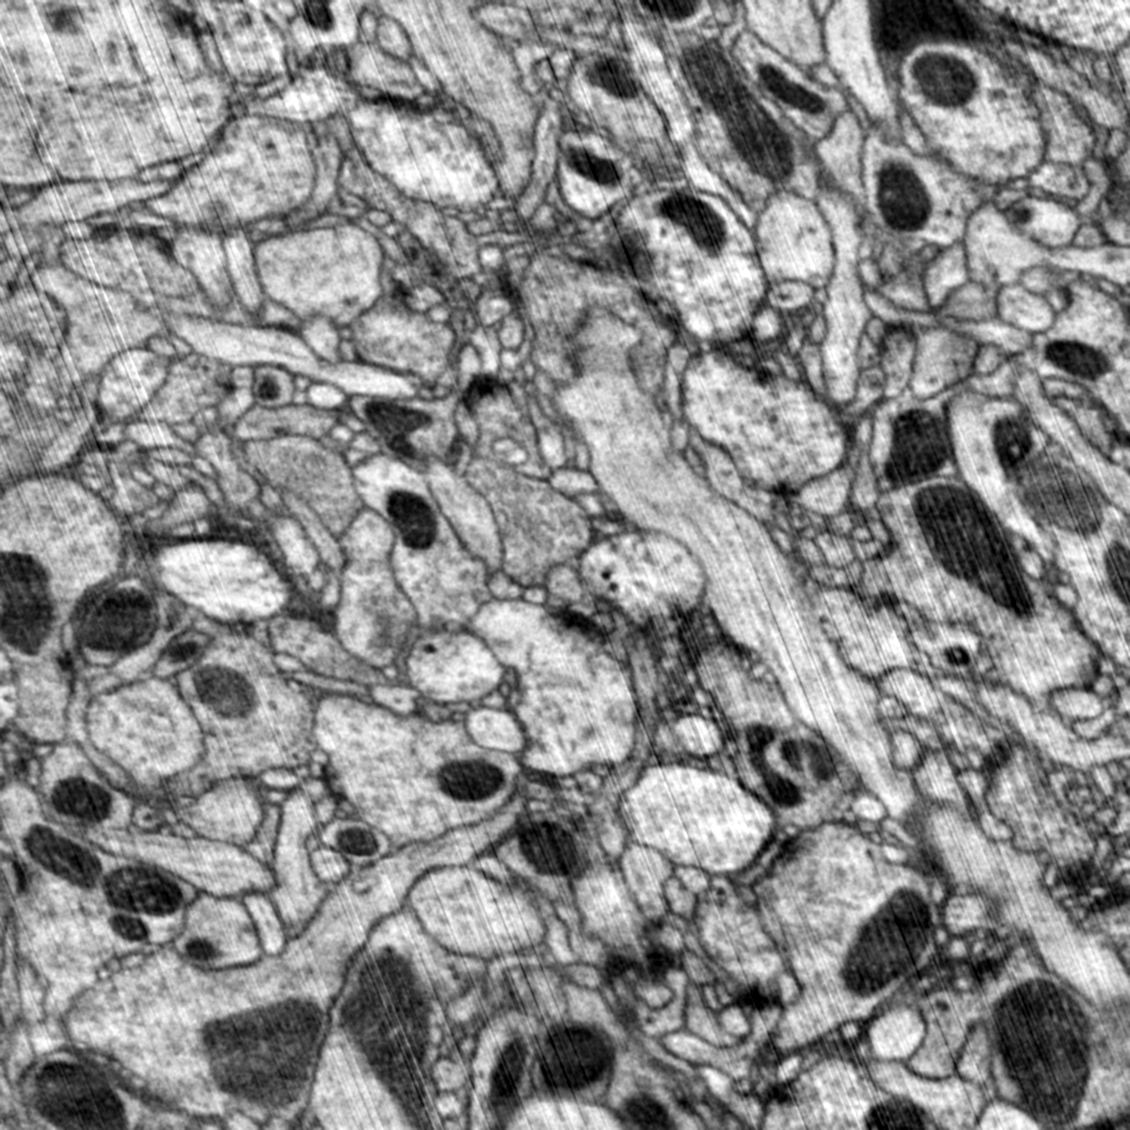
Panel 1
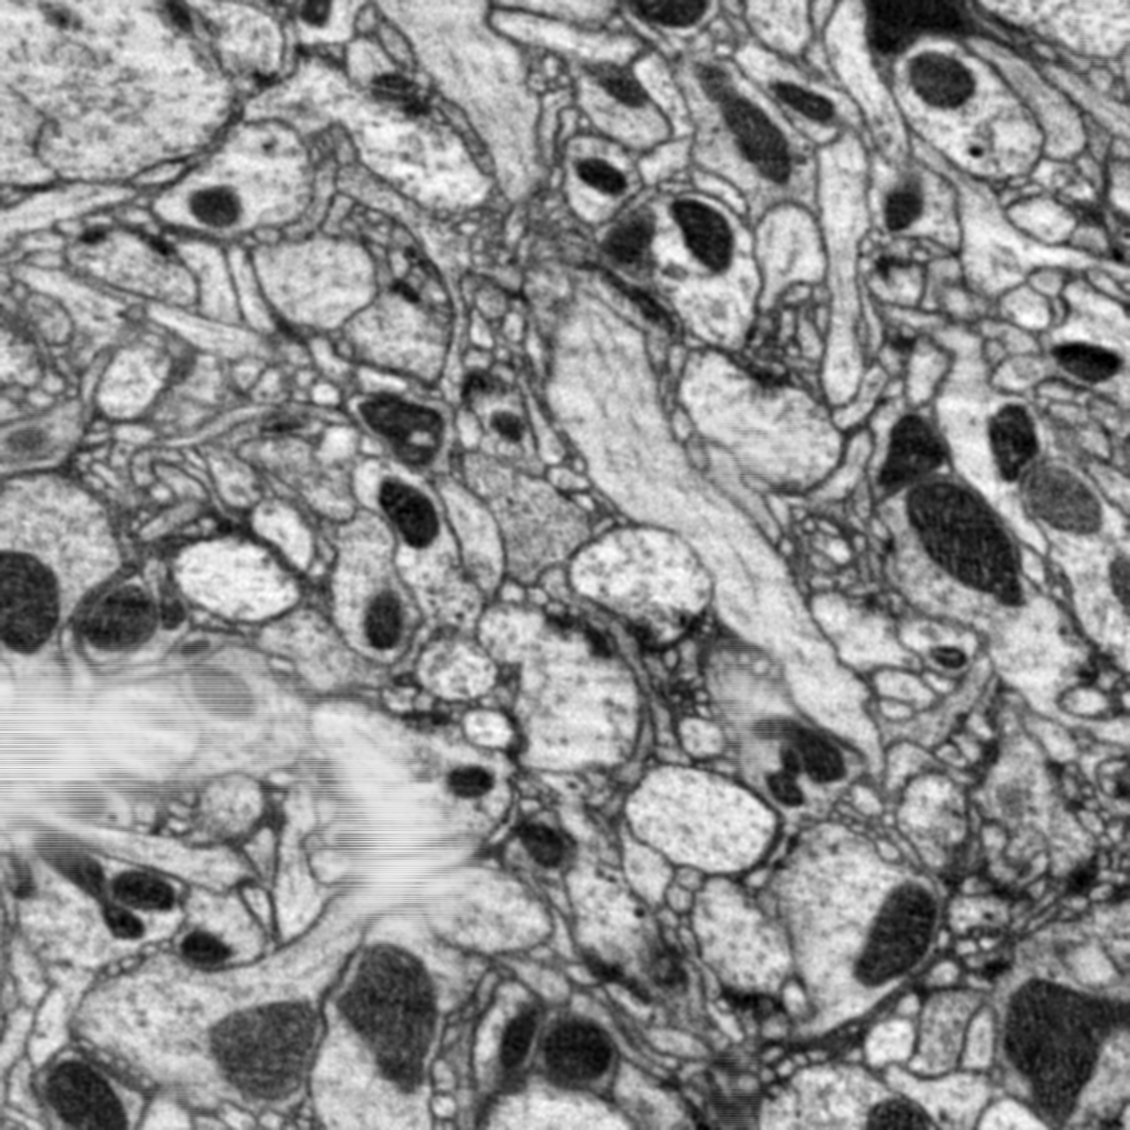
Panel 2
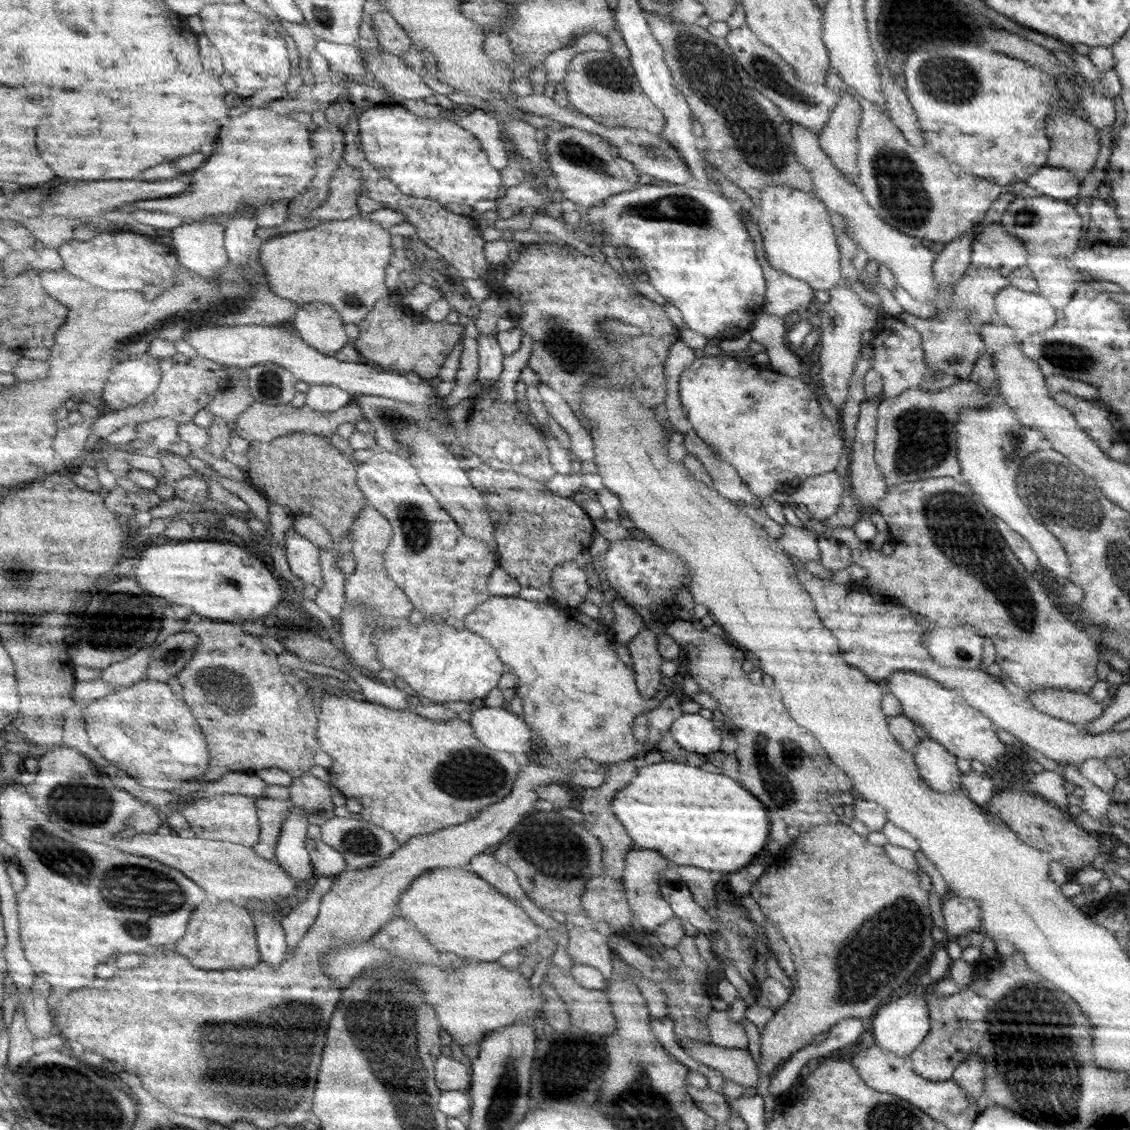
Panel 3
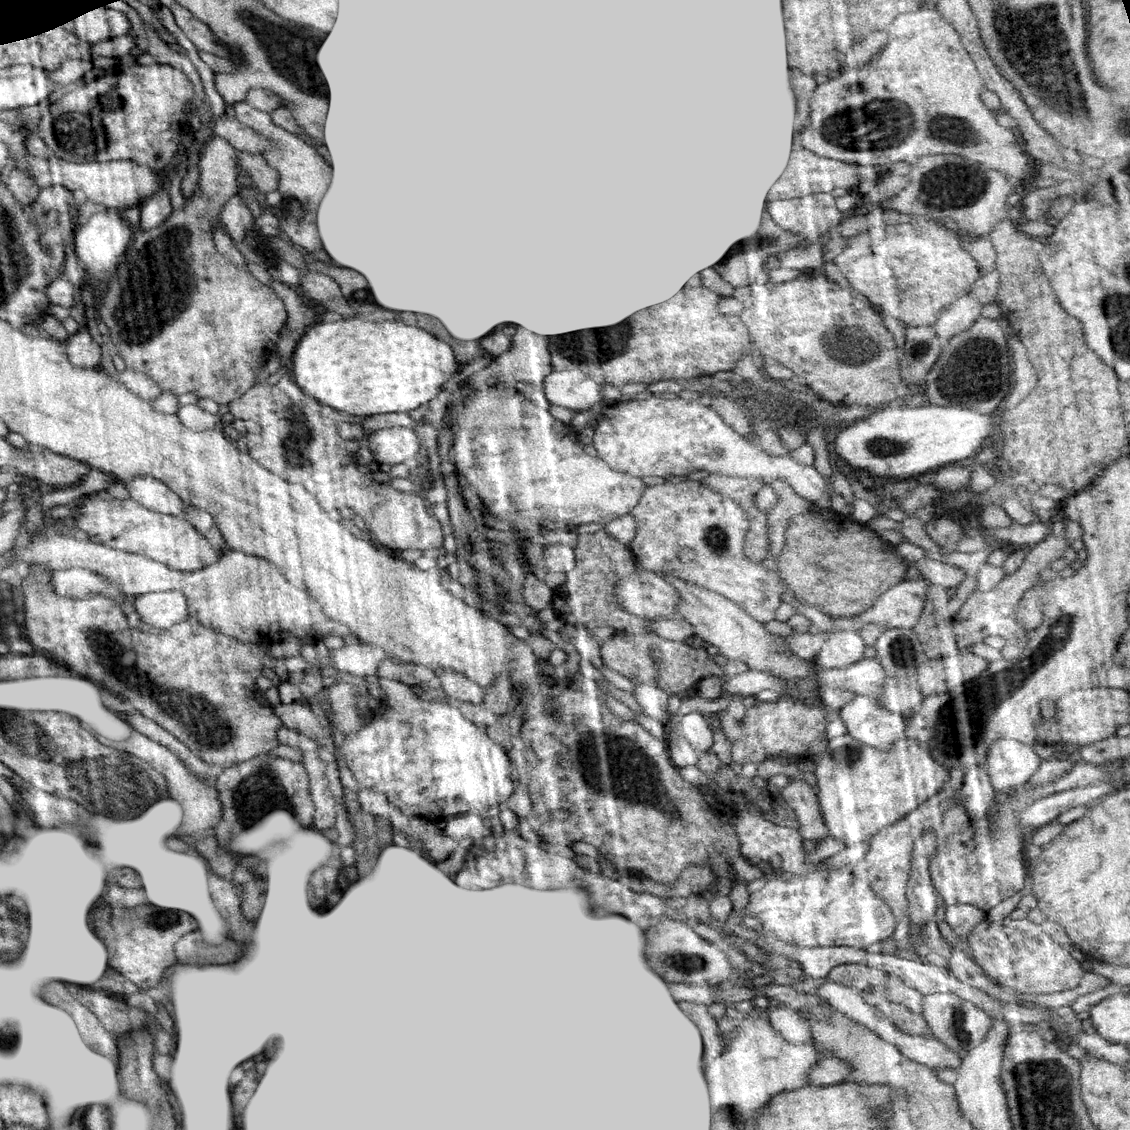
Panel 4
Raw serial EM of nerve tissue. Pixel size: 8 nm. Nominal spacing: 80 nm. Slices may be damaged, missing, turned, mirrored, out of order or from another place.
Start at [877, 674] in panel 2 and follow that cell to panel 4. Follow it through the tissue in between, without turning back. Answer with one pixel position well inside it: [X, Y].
[122, 524]

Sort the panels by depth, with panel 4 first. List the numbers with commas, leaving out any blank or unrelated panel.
4, 3, 1, 2

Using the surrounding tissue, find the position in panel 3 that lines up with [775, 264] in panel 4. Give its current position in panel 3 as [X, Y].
[272, 787]

